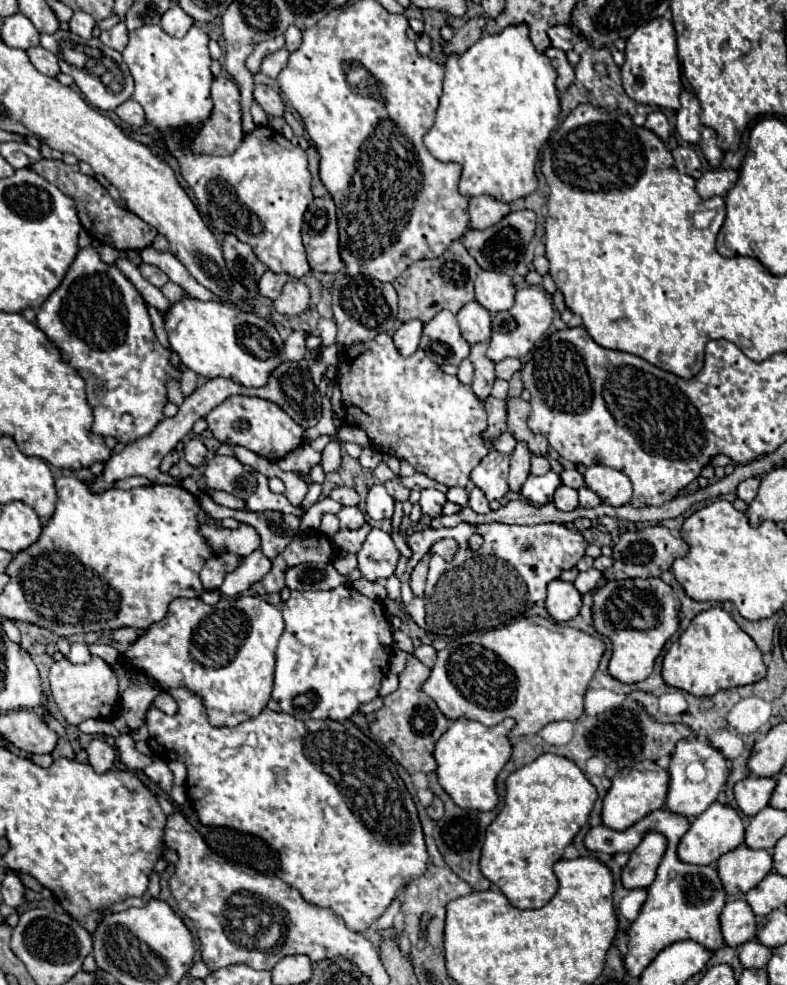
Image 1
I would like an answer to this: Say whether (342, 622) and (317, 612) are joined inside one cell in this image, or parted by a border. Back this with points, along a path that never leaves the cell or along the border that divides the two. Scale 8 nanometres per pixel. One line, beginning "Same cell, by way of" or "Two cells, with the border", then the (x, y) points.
Same cell, by way of (338, 618)

